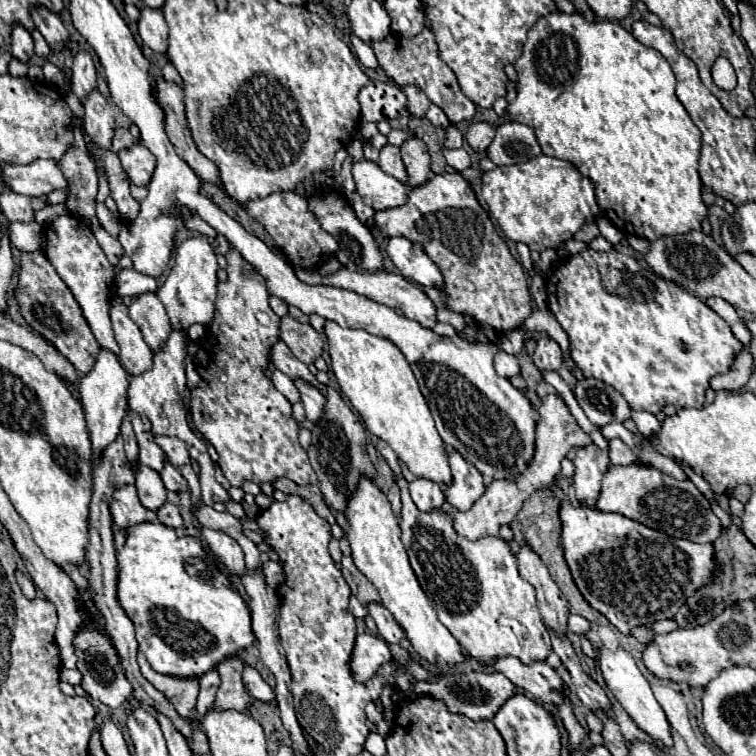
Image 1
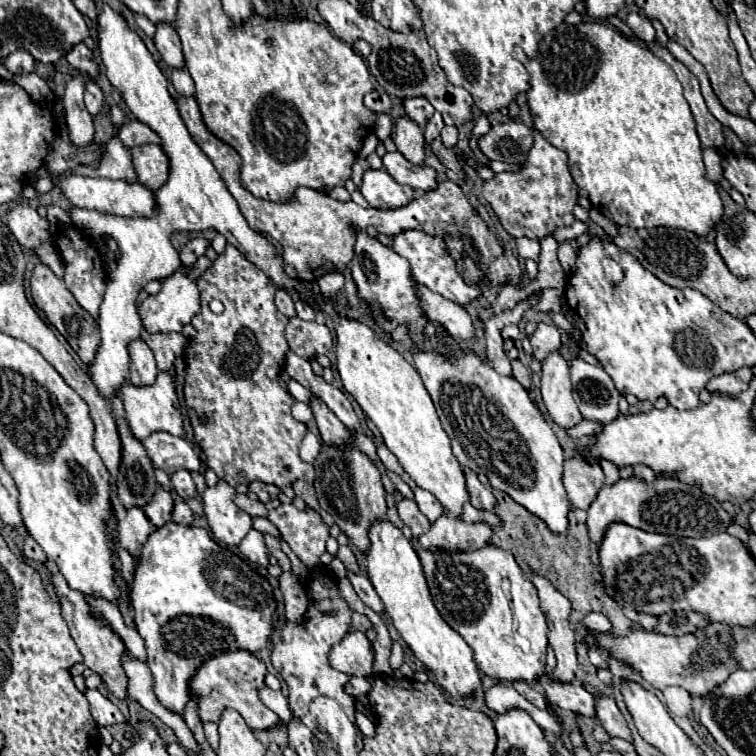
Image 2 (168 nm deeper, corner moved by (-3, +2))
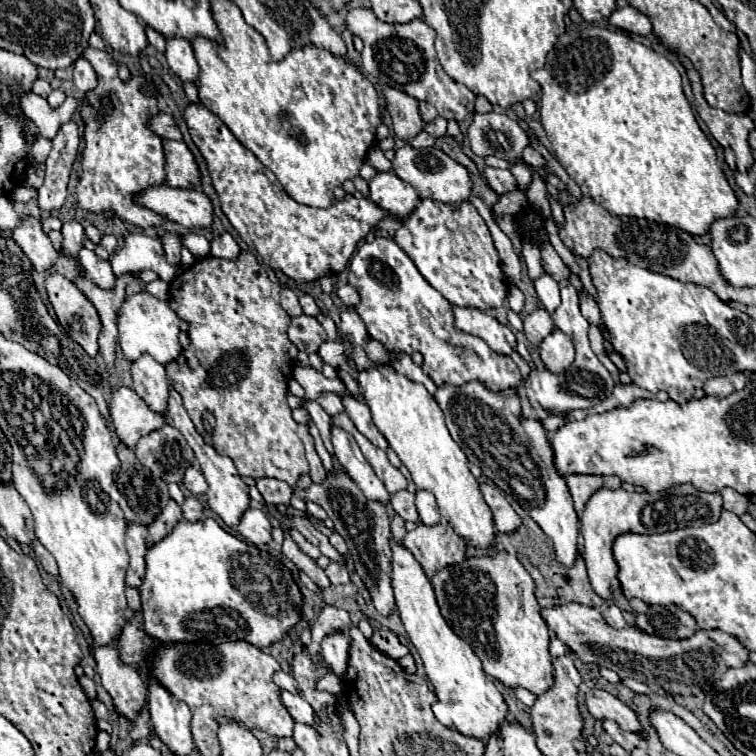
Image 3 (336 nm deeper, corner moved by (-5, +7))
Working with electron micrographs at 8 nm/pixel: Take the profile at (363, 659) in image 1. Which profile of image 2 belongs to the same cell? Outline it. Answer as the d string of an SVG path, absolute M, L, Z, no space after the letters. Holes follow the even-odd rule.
M360 631L344 635L344 639L330 649L328 659L334 669L346 675L358 675L358 677L372 675L372 661L374 661L372 643Z

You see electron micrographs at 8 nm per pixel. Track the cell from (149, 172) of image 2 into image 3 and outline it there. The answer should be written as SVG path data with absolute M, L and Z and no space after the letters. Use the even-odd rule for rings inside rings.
M164 140L164 156L166 156L164 184L172 188L192 188L200 184L196 160L184 142Z

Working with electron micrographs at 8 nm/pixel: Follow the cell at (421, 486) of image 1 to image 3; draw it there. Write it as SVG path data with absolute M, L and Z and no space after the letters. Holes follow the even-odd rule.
M418 490L416 492L416 506L418 506L418 512L420 512L420 522L422 524L432 526L432 524L440 522L442 516L440 516L436 498L430 490Z

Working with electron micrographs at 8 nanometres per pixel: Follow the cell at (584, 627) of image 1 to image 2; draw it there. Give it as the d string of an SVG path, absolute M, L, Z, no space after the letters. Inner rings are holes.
M588 613L582 623L584 623L584 627L598 631L598 633L608 633L612 629L612 623L604 613Z

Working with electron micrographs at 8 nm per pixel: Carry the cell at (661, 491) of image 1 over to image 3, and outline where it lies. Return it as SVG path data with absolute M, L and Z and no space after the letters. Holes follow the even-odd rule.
M692 484L672 486L664 492L626 492L624 488L610 490L602 488L592 494L590 502L584 508L584 514L580 516L582 524L582 556L586 560L588 578L592 588L598 596L610 600L610 580L616 576L618 566L612 558L612 542L616 536L624 532L638 532L638 534L656 534L656 532L668 532L676 528L686 526L704 526L710 522L716 522L722 512L722 496L696 490Z

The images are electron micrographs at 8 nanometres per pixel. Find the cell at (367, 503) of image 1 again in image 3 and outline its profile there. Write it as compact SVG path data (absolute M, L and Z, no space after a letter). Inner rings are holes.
M390 538L392 548L392 588L396 598L396 610L400 614L402 626L408 632L412 644L416 646L426 676L434 686L438 702L432 706L434 716L448 728L454 728L466 736L474 736L480 740L488 740L492 732L498 730L500 722L506 718L506 704L502 694L494 686L494 678L484 674L480 658L474 654L468 642L456 636L446 620L440 614L436 604L436 596L428 576L414 554L402 544Z

